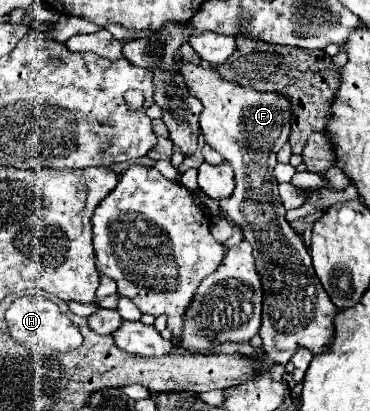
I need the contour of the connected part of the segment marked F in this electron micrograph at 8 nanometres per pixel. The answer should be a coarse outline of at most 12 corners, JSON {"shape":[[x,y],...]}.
{"shape":[[178,62],[220,150],[198,186],[254,248],[260,338],[284,366],[324,354],[338,308],[274,178],[292,110],[278,92]]}

